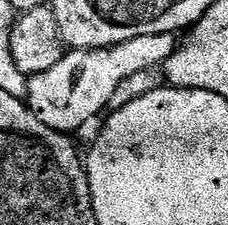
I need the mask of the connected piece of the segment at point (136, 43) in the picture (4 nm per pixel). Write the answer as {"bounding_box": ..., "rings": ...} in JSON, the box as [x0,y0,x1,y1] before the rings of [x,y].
{"bounding_box":[27,33,178,134],"rings":[[[160,33],[139,35],[139,39],[127,39],[127,43],[102,49],[74,49],[66,52],[65,57],[59,59],[55,67],[51,67],[51,71],[43,71],[28,78],[27,104],[56,133],[76,134],[76,129],[83,128],[92,117],[100,118],[109,109],[111,95],[123,79],[145,68],[164,66],[166,59],[177,50],[178,44],[174,34]]]}

